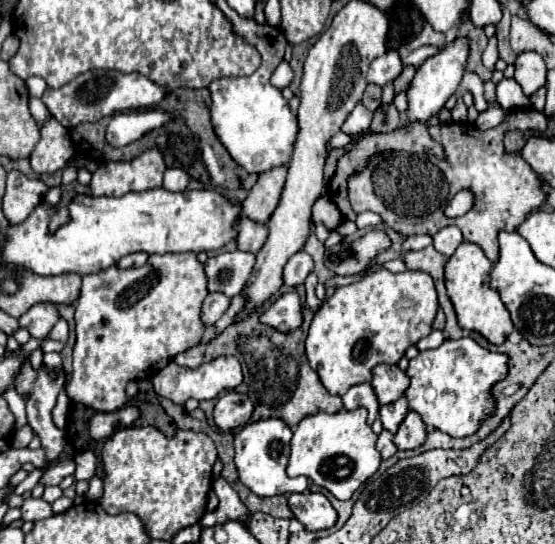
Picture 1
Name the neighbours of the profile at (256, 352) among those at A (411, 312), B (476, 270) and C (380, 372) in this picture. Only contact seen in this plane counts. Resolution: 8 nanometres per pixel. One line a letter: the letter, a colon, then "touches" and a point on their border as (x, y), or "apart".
A: touches (309, 361)
B: apart
C: apart

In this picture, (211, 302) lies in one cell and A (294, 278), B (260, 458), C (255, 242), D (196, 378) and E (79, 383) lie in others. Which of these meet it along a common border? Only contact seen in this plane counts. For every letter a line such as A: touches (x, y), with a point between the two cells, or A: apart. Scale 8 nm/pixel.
A: apart
B: apart
C: apart
D: apart
E: touches (202, 310)

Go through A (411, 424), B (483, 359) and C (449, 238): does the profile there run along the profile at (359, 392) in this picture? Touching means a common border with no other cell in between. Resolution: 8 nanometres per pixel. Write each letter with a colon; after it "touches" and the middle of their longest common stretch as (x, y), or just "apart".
A: apart
B: apart
C: apart

